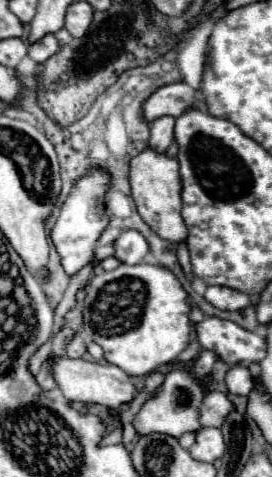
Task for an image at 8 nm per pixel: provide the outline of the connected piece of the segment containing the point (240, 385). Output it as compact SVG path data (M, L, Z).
M236 364L226 372L226 386L228 386L230 394L248 396L250 390L254 388L254 378L244 364Z

